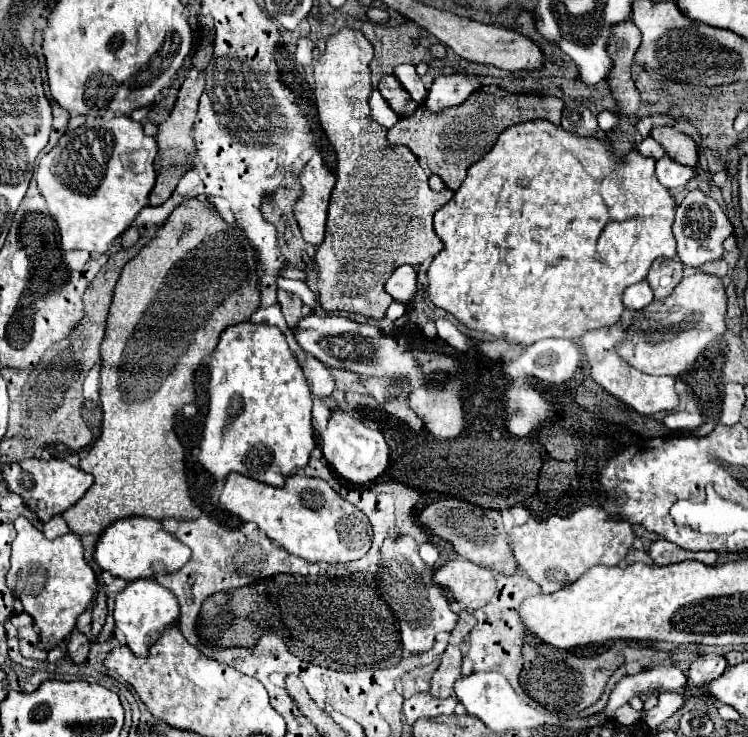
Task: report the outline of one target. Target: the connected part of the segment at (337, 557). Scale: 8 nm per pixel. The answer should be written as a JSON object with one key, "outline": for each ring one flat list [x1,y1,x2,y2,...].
{"outline":[[232,472,220,494,220,504,244,522,254,522,272,542,286,552,308,562,352,562,362,558,372,544,372,526,368,518,348,500,344,500,322,478,290,474,282,488,250,480]]}

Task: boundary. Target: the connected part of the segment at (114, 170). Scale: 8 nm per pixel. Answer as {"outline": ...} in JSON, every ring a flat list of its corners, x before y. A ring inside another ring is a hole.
{"outline":[[116,114,112,118,90,118,80,128,66,132,60,142,38,160,34,180,46,200,46,212,60,228,62,250,86,250,90,254,106,254,110,250,114,240,122,236,140,210,148,206,148,194,156,182,152,166,156,152,156,140,144,134,140,122],[138,150,150,152,150,160,146,172,134,176,122,168,120,156]]}

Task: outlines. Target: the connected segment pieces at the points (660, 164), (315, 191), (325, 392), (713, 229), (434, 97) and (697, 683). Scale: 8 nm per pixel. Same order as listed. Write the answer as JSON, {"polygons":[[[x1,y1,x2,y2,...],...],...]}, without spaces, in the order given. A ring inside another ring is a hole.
{"polygons":[[[664,156,656,162,656,176,666,188,674,188,674,186,686,186,696,176,696,170,692,166,684,166]],[[316,150,312,160,306,164,300,182,304,194,294,206,294,216,300,224,302,238,310,244,320,244,326,230,330,194,336,184,336,174,326,166,320,150]],[[304,352,304,356,306,356,306,368,308,368,308,380,310,380,312,394,318,398,330,396,334,390,334,376,330,368,324,366,314,356,308,356,308,352]],[[692,190,676,208,676,222,674,222,674,236,678,242,678,258,690,266,698,268,704,262,722,258,722,242,732,234,732,224,726,218,724,210,706,196,702,190]],[[440,74,432,82,426,98,426,108,430,112,440,112,450,106,462,104,480,86,480,76,476,74]],[[708,654,708,656,700,656,692,662,690,666,690,686,692,686,692,696,700,696,703,692,704,684,718,678,726,668,726,660,724,656,718,654]]]}

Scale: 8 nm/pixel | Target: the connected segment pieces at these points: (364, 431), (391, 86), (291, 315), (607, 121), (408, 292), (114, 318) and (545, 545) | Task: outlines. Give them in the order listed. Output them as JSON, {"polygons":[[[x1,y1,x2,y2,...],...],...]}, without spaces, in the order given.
{"polygons":[[[332,410,326,430,322,432,322,452,334,472,352,484,372,484,388,466,388,444,378,428,366,428,360,418,344,410]],[[394,74,384,76,378,84,380,94,384,96,384,100,390,104,390,108,402,118,402,116,410,116,418,104,410,98,410,94,404,90,404,86,398,82,398,78]],[[278,290,278,302,280,302,280,306,282,306,282,314,284,314,286,324,288,324,290,330,298,324,298,320,302,320,302,318,308,314,304,302,302,302,298,296,290,294,290,292]],[[602,110,602,112,598,114,598,124,600,124,600,128,602,128,604,132,608,132,608,130,612,130,612,128,616,128,616,126,620,124,620,116,618,116,616,112]],[[408,264,402,268,396,268,394,274,386,282,386,292,394,300,404,302,406,306,412,304,412,298,416,292,416,268,412,268]],[[188,198,182,204,178,204,174,208,174,212,170,214,170,218,166,220,166,224,156,232,156,236,140,248,140,252,122,268,122,274,118,278,118,284,114,288,114,296,112,296,112,304,108,310,108,320,106,320,106,334,102,340,102,372,100,372,100,380,102,380,102,388,100,388,100,404,104,410,104,424,102,424,102,434,100,438,86,450,82,452,82,462,80,468,88,474,94,476,94,484,90,486,90,490,86,492,86,496,82,500,78,500,78,504,74,508,68,508,62,516,68,522,68,528,82,540,82,548,84,548,84,558,86,560,94,560,92,558,92,550,94,544,98,540,98,536,102,534,102,530,112,524,114,520,126,518,126,516,148,516,148,518,178,518,178,520,194,520,200,516,200,508,192,502,190,498,190,490,186,484,186,466,184,466,184,446,180,444,176,432,174,432,174,416,182,410,184,404,192,404,196,398,194,392,194,374,202,362,202,358,210,356,216,350,218,338,222,334,222,330,226,326,238,324,242,320,248,320,260,306,260,288,258,288,258,252,254,250,254,246,248,240,240,240,240,232,228,224,216,210,210,210,210,200,206,198]],[[584,506,564,518,550,516,546,520,538,520,536,513,530,511,528,522,510,532,510,544,520,570,540,584,544,594,554,594,566,584,576,582,596,564,618,566,632,548,634,538,636,534,626,520,610,518,608,512,594,506]]]}

